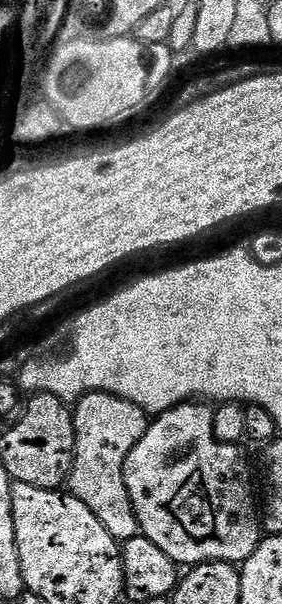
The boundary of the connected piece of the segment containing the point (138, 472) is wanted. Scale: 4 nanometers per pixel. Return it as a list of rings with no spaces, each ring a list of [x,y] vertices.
[[[186,402],[176,404],[171,410],[160,413],[150,423],[149,429],[143,434],[143,438],[131,450],[131,454],[125,463],[125,481],[127,482],[127,494],[133,503],[133,509],[137,515],[137,527],[140,535],[147,537],[167,558],[171,558],[179,566],[192,566],[195,564],[206,564],[208,560],[221,560],[225,564],[240,566],[247,558],[251,558],[253,551],[261,545],[263,539],[263,520],[259,515],[259,504],[253,501],[253,476],[249,473],[249,464],[245,461],[242,450],[235,444],[224,444],[222,440],[215,436],[213,429],[214,409],[205,402]]]

